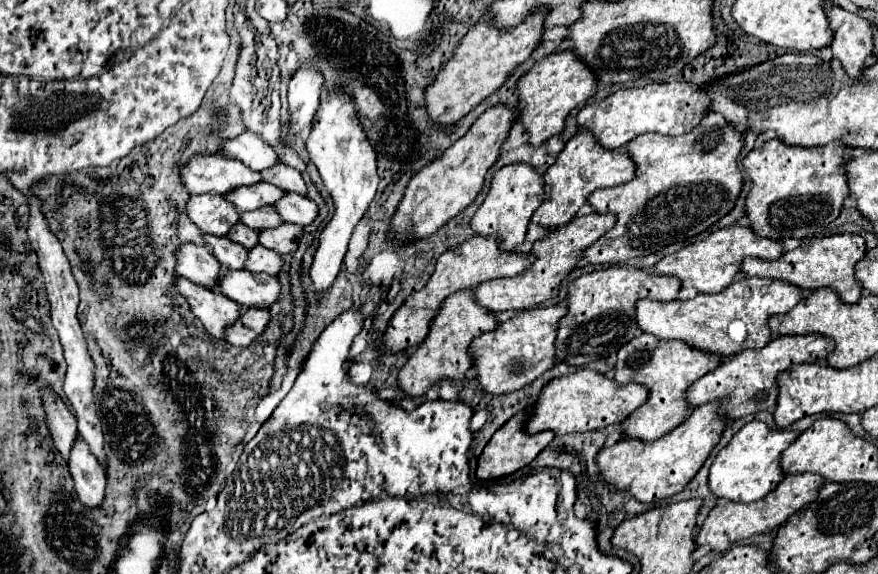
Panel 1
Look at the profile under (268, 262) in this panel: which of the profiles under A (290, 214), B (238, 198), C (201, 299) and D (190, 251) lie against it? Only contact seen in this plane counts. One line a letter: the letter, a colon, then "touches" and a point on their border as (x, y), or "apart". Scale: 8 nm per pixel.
A: apart
B: apart
C: apart
D: apart

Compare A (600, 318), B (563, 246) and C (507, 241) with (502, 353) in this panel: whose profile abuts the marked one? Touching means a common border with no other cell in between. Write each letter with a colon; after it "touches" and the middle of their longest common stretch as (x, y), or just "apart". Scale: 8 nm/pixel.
A: touches (556, 334)
B: touches (528, 308)
C: apart

